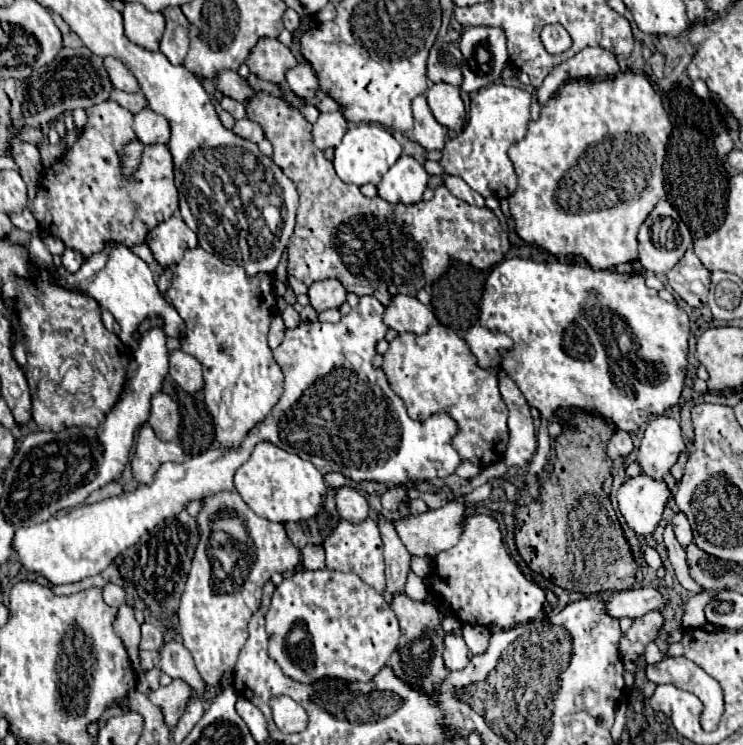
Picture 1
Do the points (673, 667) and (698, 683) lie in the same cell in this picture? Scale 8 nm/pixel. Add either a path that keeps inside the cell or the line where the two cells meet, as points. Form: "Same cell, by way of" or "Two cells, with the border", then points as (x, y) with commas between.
Same cell, by way of (689, 685)

